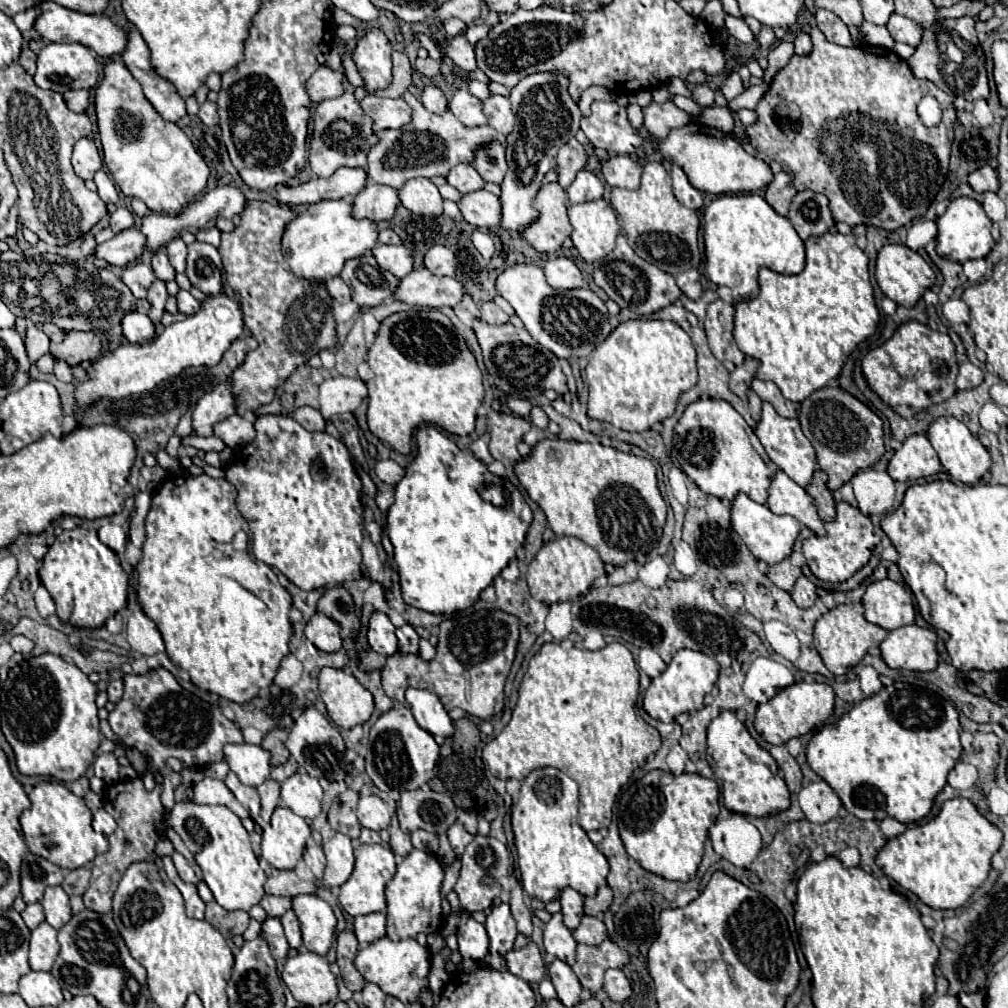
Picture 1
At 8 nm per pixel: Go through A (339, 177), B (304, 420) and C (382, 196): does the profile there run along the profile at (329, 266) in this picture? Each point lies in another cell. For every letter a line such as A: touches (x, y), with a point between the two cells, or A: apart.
A: touches (331, 198)
B: apart
C: touches (362, 218)

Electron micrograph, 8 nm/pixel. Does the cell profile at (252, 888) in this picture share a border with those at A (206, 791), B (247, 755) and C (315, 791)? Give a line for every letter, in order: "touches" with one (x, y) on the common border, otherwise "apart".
A: touches (219, 804)
B: apart
C: apart

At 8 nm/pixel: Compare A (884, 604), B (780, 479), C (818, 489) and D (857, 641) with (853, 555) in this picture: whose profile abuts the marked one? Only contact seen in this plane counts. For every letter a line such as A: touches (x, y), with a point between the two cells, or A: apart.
A: apart
B: touches (825, 529)
C: touches (835, 514)
D: apart

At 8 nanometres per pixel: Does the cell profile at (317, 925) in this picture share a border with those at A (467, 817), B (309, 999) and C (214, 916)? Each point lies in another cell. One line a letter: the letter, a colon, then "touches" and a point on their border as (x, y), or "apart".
A: apart
B: touches (313, 952)
C: apart

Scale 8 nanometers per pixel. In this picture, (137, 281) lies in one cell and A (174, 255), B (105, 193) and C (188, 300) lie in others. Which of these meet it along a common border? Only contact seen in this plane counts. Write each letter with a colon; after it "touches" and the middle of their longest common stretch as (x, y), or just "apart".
A: apart
B: apart
C: apart

